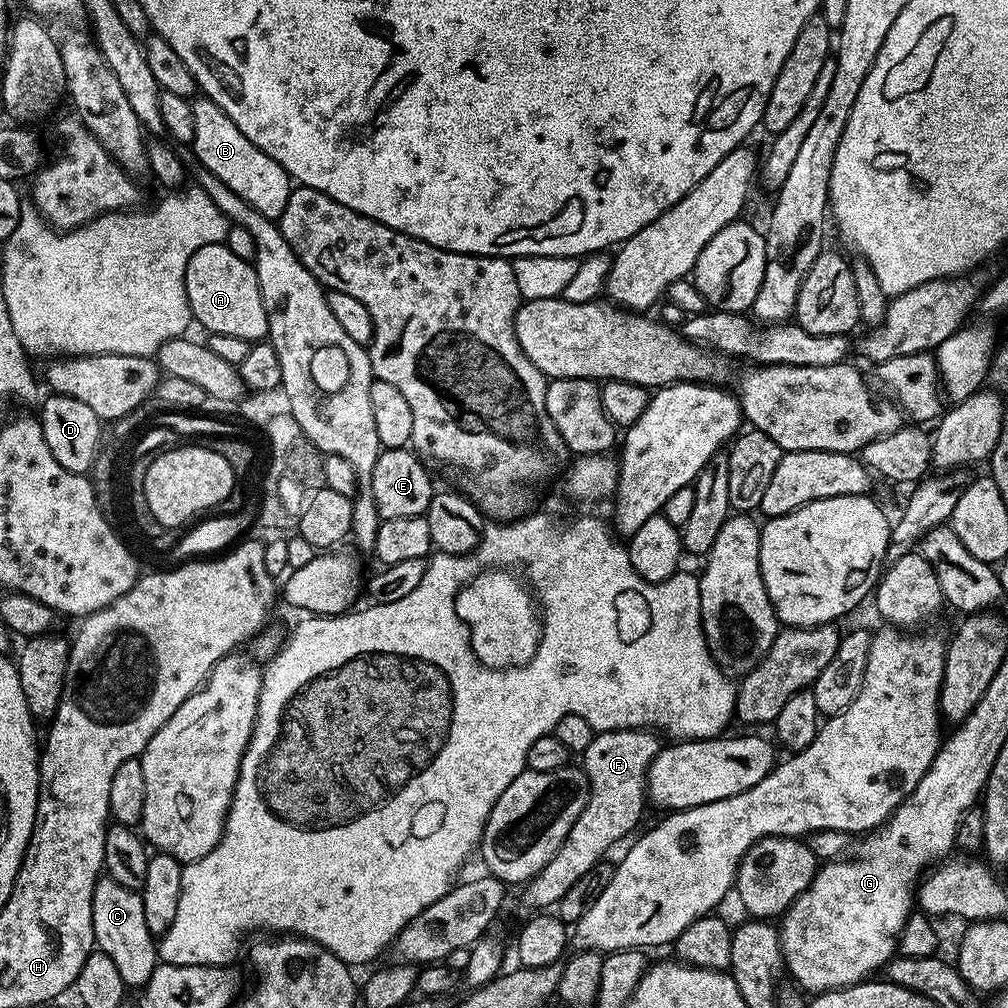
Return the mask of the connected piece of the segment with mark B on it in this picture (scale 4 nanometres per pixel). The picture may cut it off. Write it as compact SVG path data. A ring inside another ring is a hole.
M196 98L192 100L194 110L194 138L192 139L191 151L196 151L199 167L210 170L234 194L238 194L254 210L262 210L266 218L279 221L282 210L286 210L286 202L290 198L294 187L293 181L288 175L288 171L274 158L270 158L242 130L238 130L236 123L231 120L212 100L207 98Z

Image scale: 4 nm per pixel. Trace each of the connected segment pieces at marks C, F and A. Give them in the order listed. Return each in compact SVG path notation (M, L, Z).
M101 875L94 886L92 899L92 917L94 918L95 947L110 954L122 982L129 989L143 989L144 983L154 974L158 963L158 944L146 926L146 914L142 910L142 898L139 892L130 890L108 875Z
M622 728L619 732L601 732L586 746L582 767L588 776L590 798L582 814L578 814L578 822L570 826L570 834L566 834L566 842L562 842L558 854L554 854L523 889L524 904L532 908L528 910L548 910L551 904L552 907L559 905L562 894L566 894L582 874L601 863L619 840L627 841L637 831L636 823L643 818L646 805L648 767L662 747L662 741L656 736L659 735L652 730Z
M227 243L202 246L190 258L184 275L184 297L192 311L192 319L205 328L205 333L235 334L250 342L260 342L268 335L266 306L258 286L255 267L238 258Z

